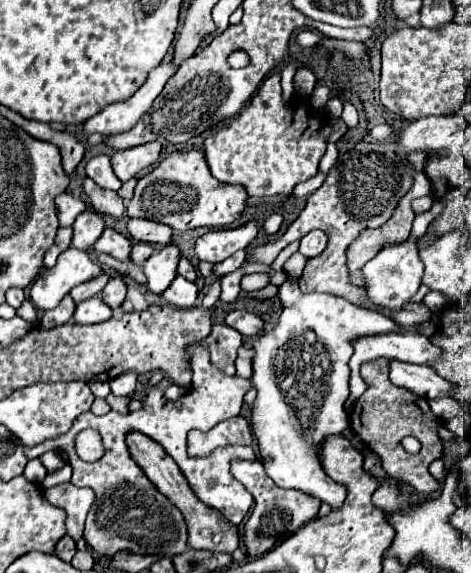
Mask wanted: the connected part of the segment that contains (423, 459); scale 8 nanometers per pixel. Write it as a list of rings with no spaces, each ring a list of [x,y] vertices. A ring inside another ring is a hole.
[[[370,360],[360,366],[360,376],[366,382],[368,390],[356,400],[354,410],[350,414],[350,426],[360,436],[360,440],[380,456],[382,468],[392,478],[400,478],[402,482],[412,484],[420,494],[432,494],[438,490],[438,482],[430,476],[428,466],[442,456],[442,440],[436,434],[440,420],[434,418],[424,400],[412,396],[406,388],[394,386],[388,378],[388,372],[388,360]],[[404,436],[414,436],[420,440],[422,448],[416,456],[406,454],[406,450],[402,448]]]

